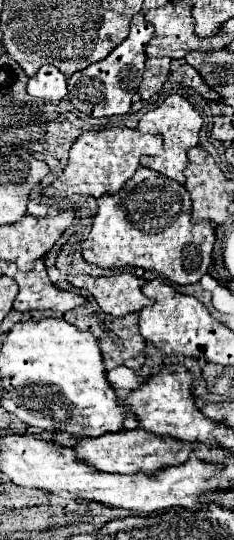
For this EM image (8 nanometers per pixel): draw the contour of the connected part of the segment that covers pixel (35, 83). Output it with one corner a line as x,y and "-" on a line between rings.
45,64
37,70
35,76
29,78
27,92
35,92
31,96
53,96
51,102
59,102
67,96
67,76
61,74
55,66

